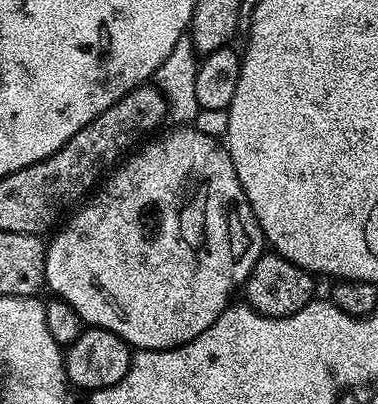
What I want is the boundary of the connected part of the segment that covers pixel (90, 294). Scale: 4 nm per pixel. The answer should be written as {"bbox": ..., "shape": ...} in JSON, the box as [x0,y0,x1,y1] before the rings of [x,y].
{"bbox":[45,125,264,351],"shape":[[[190,125],[179,126],[172,130],[174,131],[168,132],[167,135],[159,134],[157,137],[151,138],[141,150],[134,153],[139,153],[139,155],[131,154],[105,180],[107,183],[104,184],[105,182],[103,182],[89,196],[89,199],[91,198],[90,203],[83,202],[65,220],[65,223],[67,222],[66,228],[46,247],[45,286],[47,288],[50,286],[54,290],[51,292],[57,298],[63,299],[68,305],[72,305],[72,309],[76,309],[76,313],[80,313],[83,324],[108,329],[119,335],[125,343],[129,343],[131,348],[147,351],[164,351],[167,347],[179,347],[196,337],[200,337],[200,333],[204,333],[204,329],[208,329],[208,325],[212,325],[222,316],[223,311],[231,306],[233,299],[230,298],[233,297],[234,290],[237,287],[239,290],[245,284],[246,279],[252,273],[253,266],[256,265],[264,252],[264,240],[258,218],[252,213],[248,197],[236,177],[236,169],[232,165],[225,146],[217,138],[206,136]]]}

